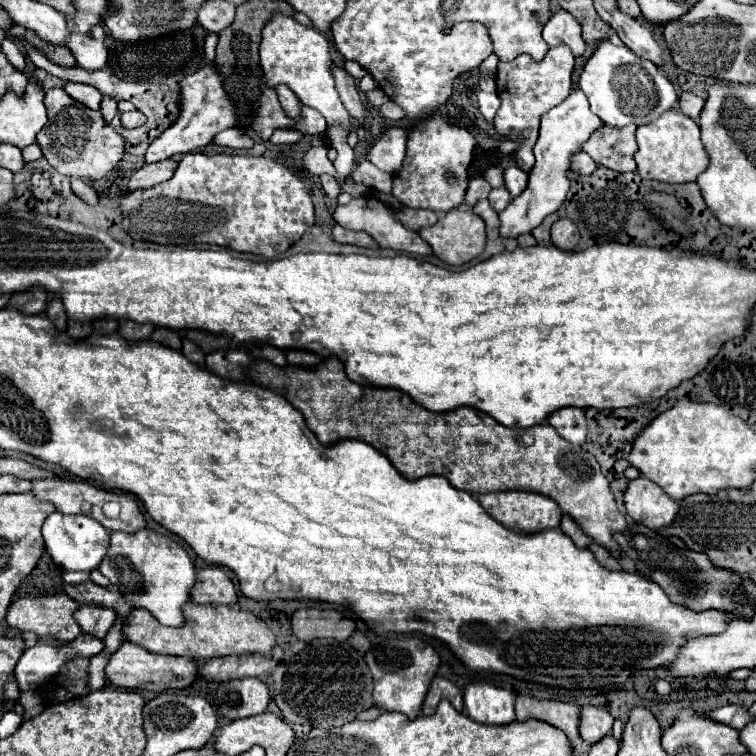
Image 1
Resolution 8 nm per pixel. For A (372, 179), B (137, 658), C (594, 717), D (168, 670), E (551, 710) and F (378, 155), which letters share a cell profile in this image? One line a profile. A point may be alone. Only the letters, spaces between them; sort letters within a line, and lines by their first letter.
A
B D
C
E
F

